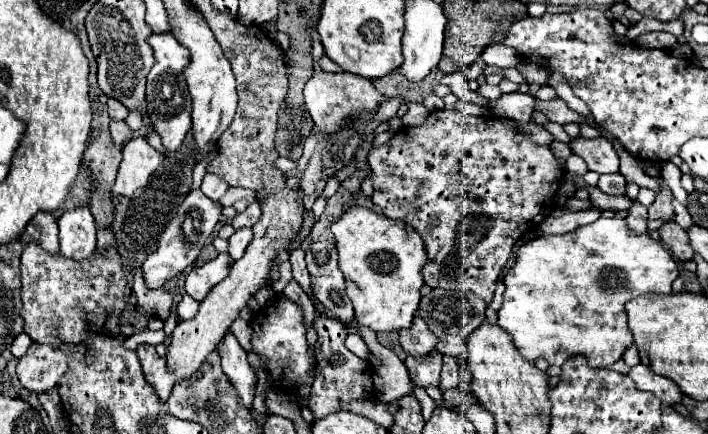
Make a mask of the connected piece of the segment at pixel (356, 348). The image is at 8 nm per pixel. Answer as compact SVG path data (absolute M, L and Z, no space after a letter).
M350 333L350 335L346 337L346 347L348 347L352 353L360 355L362 359L368 359L368 355L370 355L370 349L366 347L366 343L362 341L362 337L360 337L358 333Z

